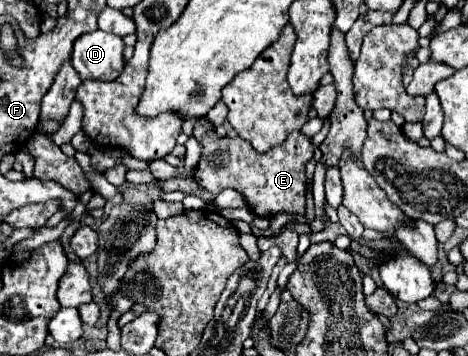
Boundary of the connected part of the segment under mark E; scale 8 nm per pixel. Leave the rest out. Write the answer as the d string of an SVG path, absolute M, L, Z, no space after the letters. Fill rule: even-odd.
M201 118L195 128L193 136L201 142L203 152L197 164L195 182L211 192L219 194L225 188L239 190L249 204L249 210L263 218L273 218L277 212L305 212L305 194L307 194L307 178L305 178L305 164L313 158L313 146L307 136L299 132L291 132L279 148L271 148L271 152L261 154L241 138L219 138L215 134L213 124L207 118Z

